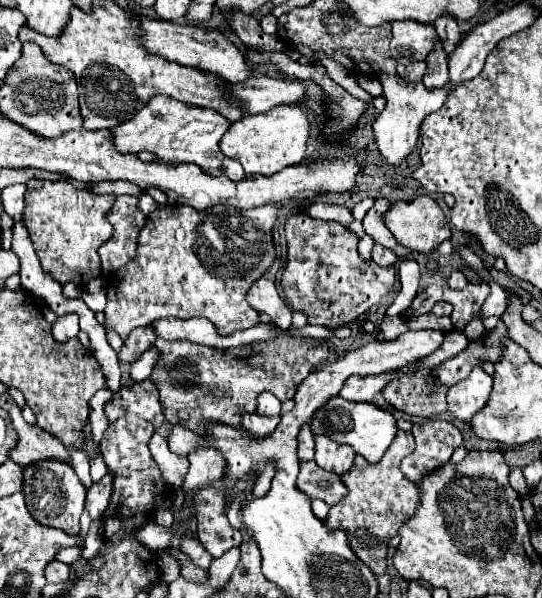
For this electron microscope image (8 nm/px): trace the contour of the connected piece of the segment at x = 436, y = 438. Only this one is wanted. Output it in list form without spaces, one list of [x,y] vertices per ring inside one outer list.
[[[445,420],[417,422],[411,432],[415,436],[415,450],[401,462],[401,470],[411,482],[417,482],[423,474],[443,466],[451,460],[453,450],[461,446],[459,428]]]

